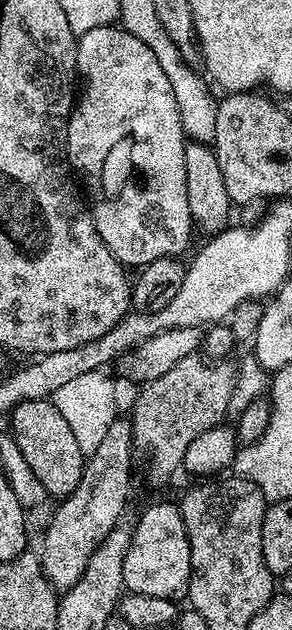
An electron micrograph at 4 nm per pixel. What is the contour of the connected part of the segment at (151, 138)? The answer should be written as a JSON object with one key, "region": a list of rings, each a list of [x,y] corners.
{"region":[[[109,25],[79,36],[76,66],[83,82],[84,79],[88,82],[88,88],[85,91],[83,88],[68,121],[68,162],[85,175],[83,186],[86,191],[88,186],[92,194],[90,210],[102,241],[106,241],[116,259],[132,269],[155,259],[183,256],[194,232],[186,197],[186,136],[178,117],[174,89],[170,89],[170,80],[162,73],[162,65],[158,65],[154,53],[136,35],[125,31],[123,26]]]}

